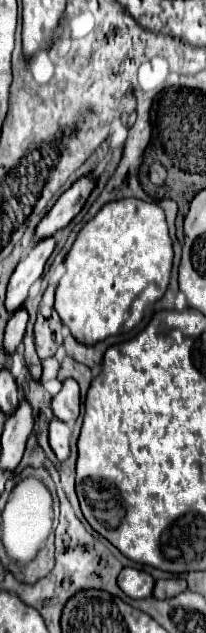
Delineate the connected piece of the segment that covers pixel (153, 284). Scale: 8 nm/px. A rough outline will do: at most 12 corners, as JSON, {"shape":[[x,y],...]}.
{"shape":[[103,205],[55,307],[79,343],[133,329],[169,287],[163,209]]}

